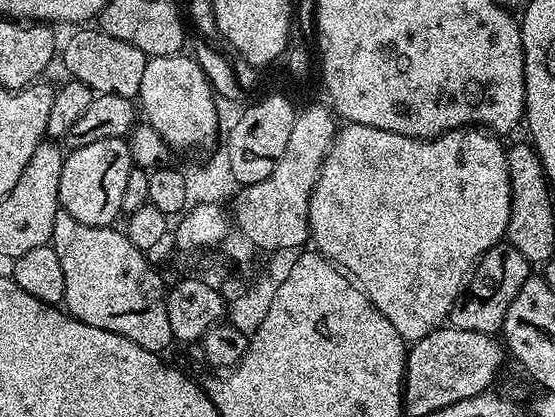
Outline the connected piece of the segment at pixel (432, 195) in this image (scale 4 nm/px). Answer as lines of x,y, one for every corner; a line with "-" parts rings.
344,124
335,134
331,150
323,160
323,169
319,172
319,181
311,192
307,222
311,228
309,241
321,256
339,266
356,285
367,294
377,311
397,327
403,340
408,343
419,341
444,324
451,316
451,308
459,298
459,293
471,276
475,264
488,253
493,246
500,244
507,236
509,211
511,210
511,180
509,179
509,163
507,149
496,134
482,127
464,127
452,129
434,139
416,139
405,133
381,131
377,127

